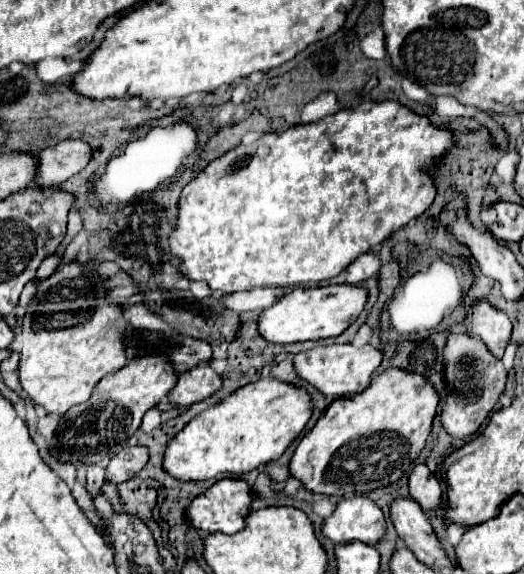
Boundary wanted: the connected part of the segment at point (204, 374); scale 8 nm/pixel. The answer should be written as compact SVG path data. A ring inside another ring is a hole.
M200 365L178 377L178 383L170 391L168 399L178 407L188 407L196 401L214 395L220 387L222 387L222 375L216 373L210 365Z

